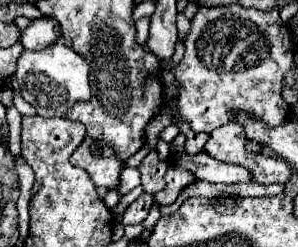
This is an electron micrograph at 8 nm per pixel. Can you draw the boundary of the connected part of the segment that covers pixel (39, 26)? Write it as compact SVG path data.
M39 17L33 19L23 31L21 31L21 43L29 51L39 51L53 41L59 39L59 25L51 17Z

